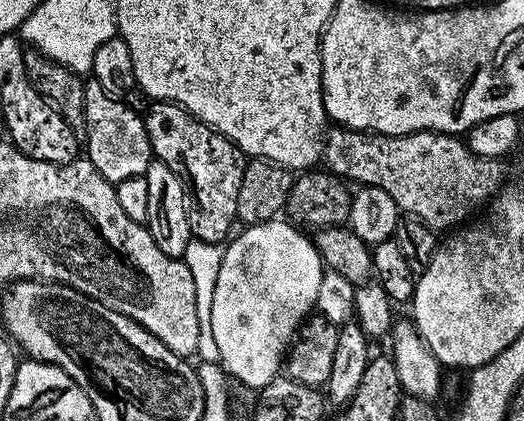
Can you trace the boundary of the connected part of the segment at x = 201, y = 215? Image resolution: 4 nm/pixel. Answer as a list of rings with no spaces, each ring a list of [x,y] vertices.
[[[168,100],[153,101],[150,109],[144,112],[148,138],[153,148],[153,155],[170,165],[179,178],[187,194],[189,228],[191,235],[209,243],[221,242],[227,239],[226,234],[230,226],[237,219],[238,202],[240,194],[240,182],[244,178],[247,157],[237,148],[227,136],[205,124],[203,120],[192,115],[181,104],[175,104]]]

